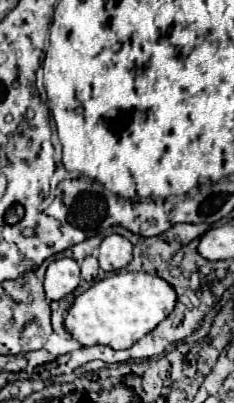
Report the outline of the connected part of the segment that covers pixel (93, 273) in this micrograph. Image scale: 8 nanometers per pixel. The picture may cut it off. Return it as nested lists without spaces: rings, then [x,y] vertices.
[[[86,256],[82,260],[80,268],[82,268],[82,278],[88,280],[88,282],[92,282],[98,276],[98,260],[96,260],[96,256]]]

